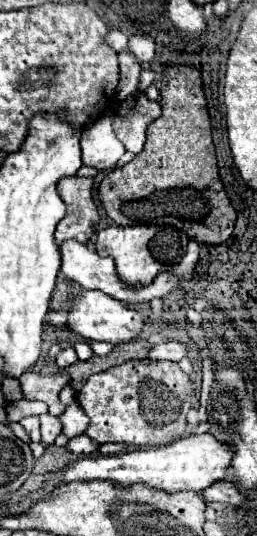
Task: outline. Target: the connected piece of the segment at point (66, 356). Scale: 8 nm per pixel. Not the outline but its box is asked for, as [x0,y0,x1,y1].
[56,346,78,368]

